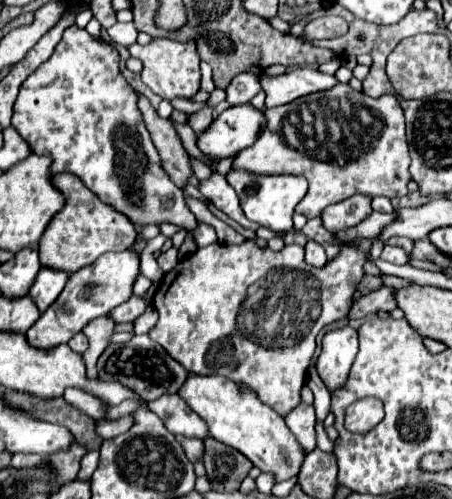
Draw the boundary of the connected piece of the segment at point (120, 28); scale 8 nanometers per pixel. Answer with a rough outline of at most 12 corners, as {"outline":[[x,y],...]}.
{"outline":[[117,22],[107,30],[113,42],[135,44],[137,28]]}

